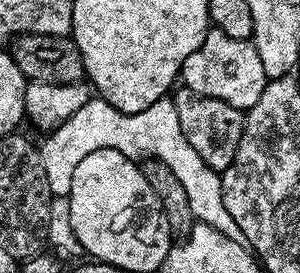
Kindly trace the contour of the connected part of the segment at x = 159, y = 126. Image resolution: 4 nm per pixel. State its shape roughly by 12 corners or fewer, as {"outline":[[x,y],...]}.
{"outline":[[91,97],[39,151],[55,198],[99,149],[158,159],[197,222],[247,238],[221,174],[180,129],[173,98],[124,114]]}

